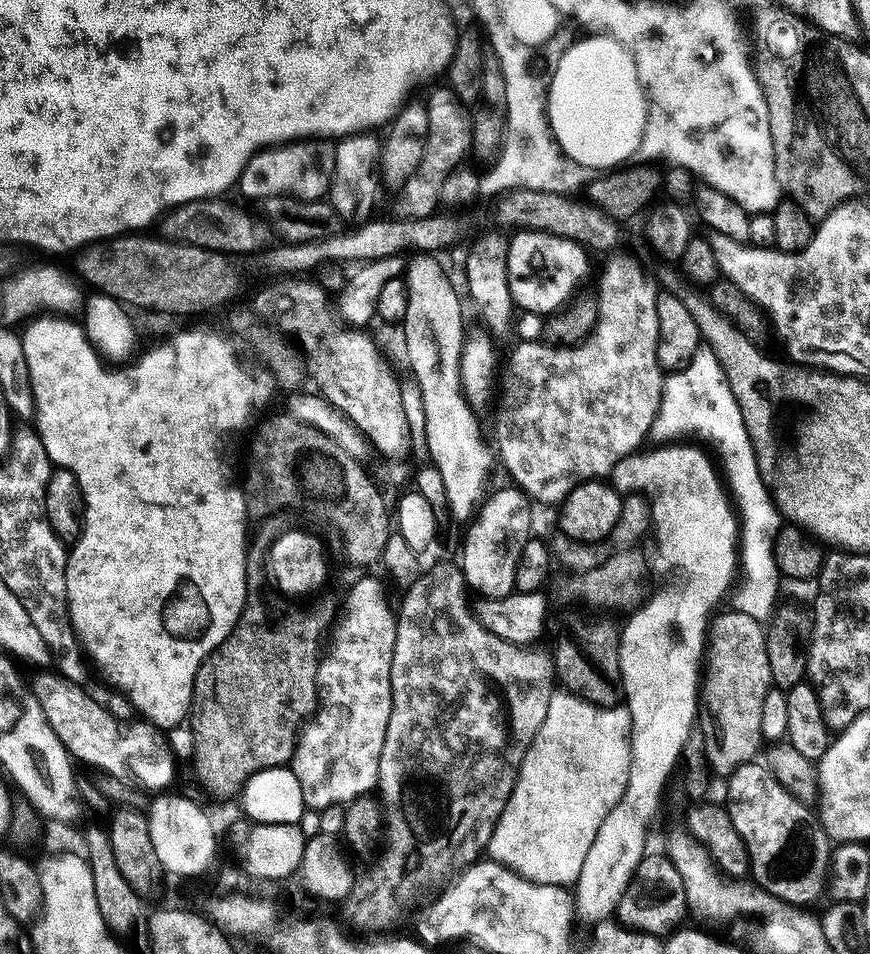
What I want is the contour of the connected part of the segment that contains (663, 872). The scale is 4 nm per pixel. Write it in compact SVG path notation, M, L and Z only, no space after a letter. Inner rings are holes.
M645 853L638 862L638 870L626 894L618 902L615 919L629 930L653 934L663 933L663 928L675 918L675 908L687 909L690 892L687 892L684 878L670 857L662 854Z

